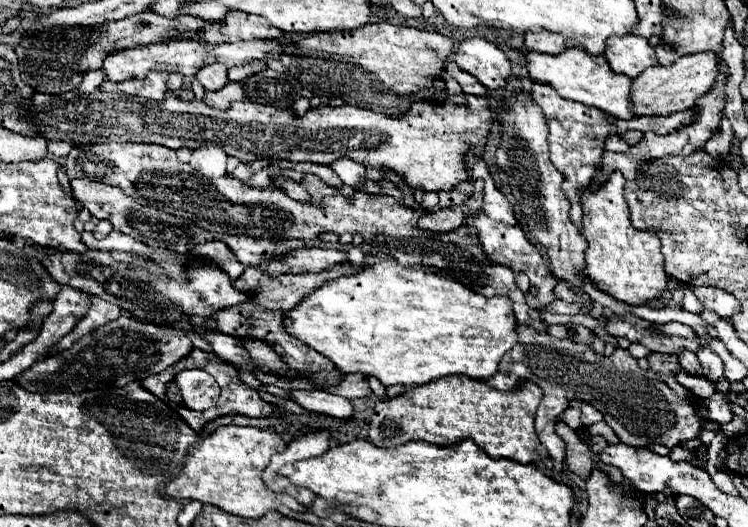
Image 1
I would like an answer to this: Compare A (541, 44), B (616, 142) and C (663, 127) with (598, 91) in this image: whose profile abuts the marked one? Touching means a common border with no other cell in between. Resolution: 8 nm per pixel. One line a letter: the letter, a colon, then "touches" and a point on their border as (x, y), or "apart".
A: touches (545, 53)
B: apart
C: touches (580, 102)

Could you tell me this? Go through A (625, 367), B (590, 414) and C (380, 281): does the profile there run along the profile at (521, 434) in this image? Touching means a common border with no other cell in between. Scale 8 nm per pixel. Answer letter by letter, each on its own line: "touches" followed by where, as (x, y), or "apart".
A: touches (536, 408)
B: apart
C: touches (447, 376)

